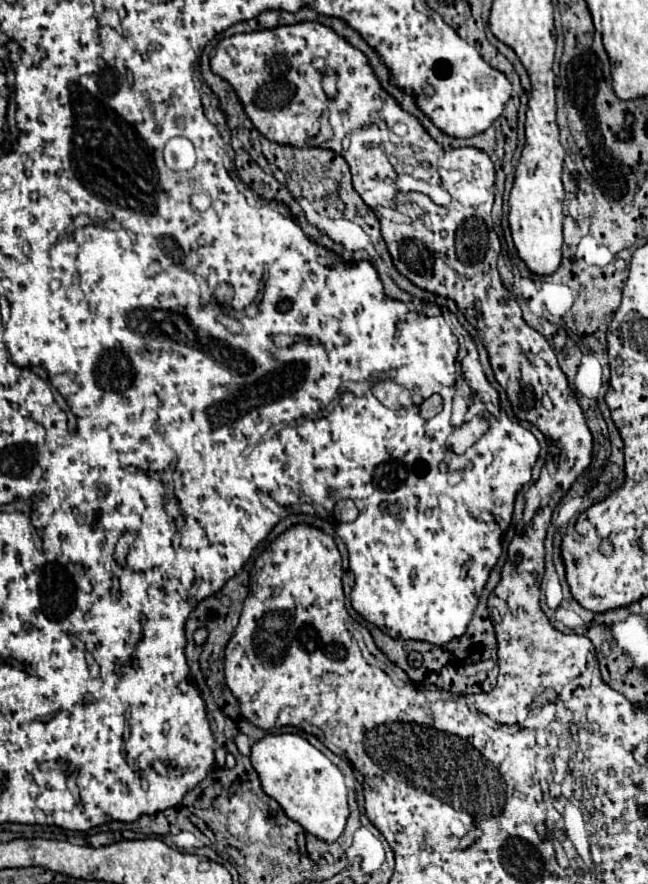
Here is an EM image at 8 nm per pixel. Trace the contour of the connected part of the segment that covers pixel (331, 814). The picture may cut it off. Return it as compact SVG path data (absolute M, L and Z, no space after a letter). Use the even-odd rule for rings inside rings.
M239 734L235 744L245 756L249 756L251 750L251 764L259 774L265 794L277 802L283 802L283 810L293 822L301 824L309 834L325 842L333 842L341 836L349 818L347 788L343 774L331 762L329 766L321 766L321 770L319 766L315 768L315 762L323 760L325 754L321 754L299 734L267 734L253 746L245 734ZM301 776L307 776L307 782L305 778L301 780Z

